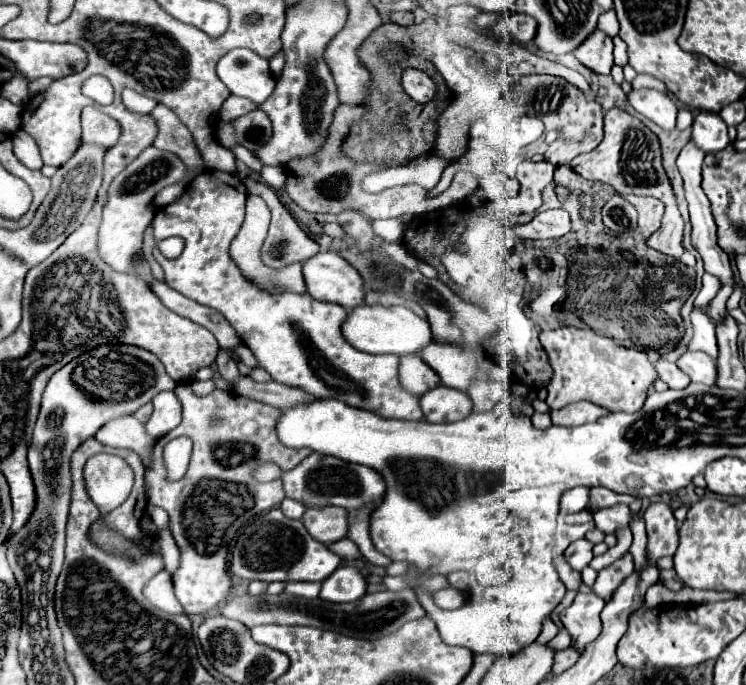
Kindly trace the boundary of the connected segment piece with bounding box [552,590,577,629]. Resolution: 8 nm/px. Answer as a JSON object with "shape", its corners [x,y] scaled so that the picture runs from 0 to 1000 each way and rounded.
{"shape":[[[760,861],[753,879],[744,888],[744,891],[740,895],[741,907],[751,918],[755,917],[755,911],[749,904],[749,896],[767,882],[772,867],[773,864]]]}

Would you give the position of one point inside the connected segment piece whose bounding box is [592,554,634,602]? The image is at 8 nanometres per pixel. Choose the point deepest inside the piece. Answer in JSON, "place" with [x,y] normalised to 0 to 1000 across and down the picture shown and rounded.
{"place":[816,845]}

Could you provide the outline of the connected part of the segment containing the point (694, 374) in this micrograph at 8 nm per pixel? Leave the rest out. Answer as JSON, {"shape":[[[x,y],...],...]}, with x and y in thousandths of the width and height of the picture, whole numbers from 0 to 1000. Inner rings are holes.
{"shape":[[[920,514],[917,520],[909,523],[909,534],[914,543],[920,543],[928,558],[944,558],[949,564],[960,561],[962,543],[960,543],[960,528],[954,520],[949,520],[946,514]]]}

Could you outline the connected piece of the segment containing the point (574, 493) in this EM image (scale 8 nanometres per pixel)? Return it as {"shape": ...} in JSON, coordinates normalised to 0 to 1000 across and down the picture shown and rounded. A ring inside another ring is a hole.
{"shape":[[[772,709],[772,712],[761,715],[761,718],[756,718],[756,724],[753,724],[753,747],[767,750],[767,747],[783,745],[786,733],[788,733],[788,721],[791,721],[788,709]]]}

